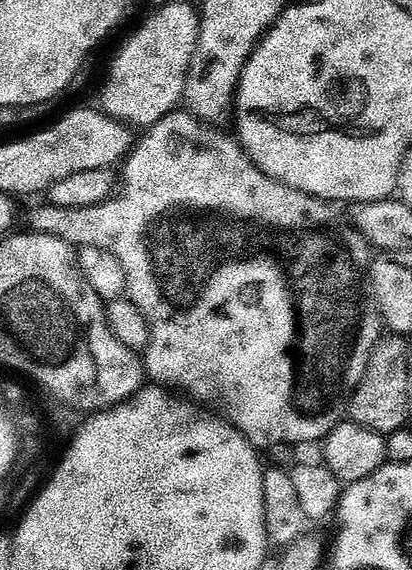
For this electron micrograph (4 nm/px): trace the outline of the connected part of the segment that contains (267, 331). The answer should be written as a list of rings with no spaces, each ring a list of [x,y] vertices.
[[[177,108],[171,114],[167,114],[162,120],[158,120],[154,125],[147,127],[144,139],[137,141],[133,145],[129,155],[122,163],[122,169],[118,174],[118,185],[111,197],[106,198],[103,202],[96,205],[86,206],[84,209],[48,209],[42,211],[37,216],[36,222],[41,231],[58,236],[62,240],[66,240],[73,248],[83,248],[85,246],[93,246],[94,248],[102,248],[106,252],[110,252],[122,264],[122,272],[126,272],[126,295],[127,301],[133,302],[138,308],[138,312],[142,312],[142,316],[148,322],[148,348],[143,351],[142,361],[147,374],[157,386],[163,386],[172,392],[179,392],[181,395],[187,396],[193,403],[199,404],[201,407],[207,408],[209,411],[215,412],[229,426],[233,426],[236,431],[250,445],[255,446],[257,451],[268,452],[274,446],[294,446],[299,447],[300,442],[316,442],[328,437],[328,434],[334,427],[342,421],[345,421],[348,414],[349,396],[356,393],[356,389],[360,387],[360,382],[368,374],[368,367],[372,365],[372,354],[376,351],[376,345],[382,341],[382,335],[385,333],[386,327],[384,319],[380,317],[380,308],[376,305],[375,297],[370,293],[370,263],[373,261],[374,254],[370,249],[370,243],[351,221],[339,218],[335,214],[333,207],[327,202],[323,202],[320,198],[312,198],[309,194],[298,192],[294,188],[290,188],[286,184],[282,184],[278,180],[274,180],[270,176],[266,176],[252,163],[248,157],[244,147],[240,145],[235,137],[227,138],[220,130],[211,130],[208,126],[203,126],[198,119],[192,114],[187,114],[184,108]]]

